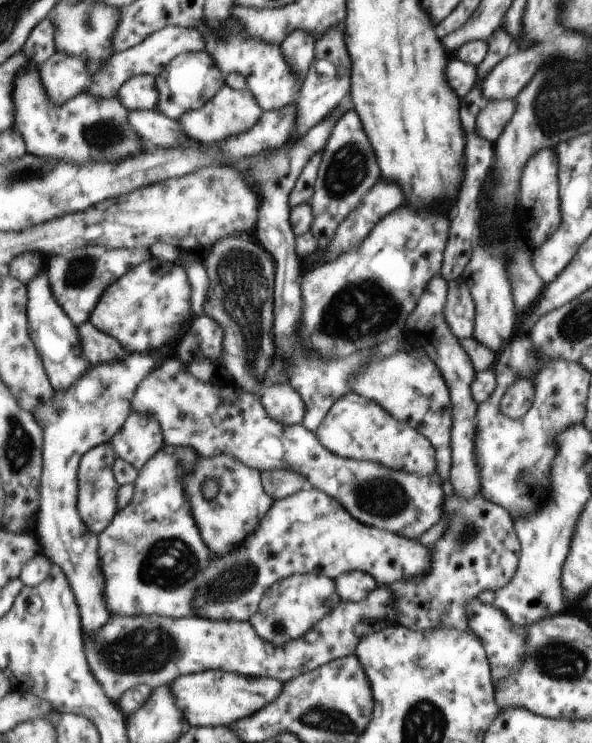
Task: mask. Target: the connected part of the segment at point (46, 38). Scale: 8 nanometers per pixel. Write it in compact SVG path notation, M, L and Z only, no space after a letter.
M50 17L39 24L30 34L24 54L38 66L46 63L55 54L55 24Z

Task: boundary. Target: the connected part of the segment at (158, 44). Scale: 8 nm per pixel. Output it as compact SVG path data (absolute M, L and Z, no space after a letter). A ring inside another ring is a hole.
M168 26L158 30L145 41L126 51L114 52L109 58L109 64L93 76L93 81L88 85L85 92L93 95L97 100L112 99L117 97L121 87L135 75L153 75L155 78L161 74L174 58L183 53L194 53L205 51L205 45L200 30L191 27Z

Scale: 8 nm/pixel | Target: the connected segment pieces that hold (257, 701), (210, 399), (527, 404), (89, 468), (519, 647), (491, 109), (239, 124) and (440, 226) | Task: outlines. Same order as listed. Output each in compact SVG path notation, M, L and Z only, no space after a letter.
M206 670L200 673L183 675L169 686L178 708L192 727L218 727L230 725L261 710L281 694L280 680L265 677L246 677L222 670Z
M168 356L138 386L138 398L134 396L132 410L139 414L154 414L162 427L164 445L176 447L194 446L193 450L204 457L214 457L221 453L230 454L239 462L258 471L285 469L303 475L308 485L323 491L334 498L355 520L363 524L394 532L408 539L418 539L424 532L436 525L442 515L445 494L442 478L434 472L432 475L406 473L373 461L346 459L327 450L316 434L300 425L283 425L267 416L261 404L260 394L250 393L234 385L219 388L214 382L200 381L188 376L184 362Z
M519 377L504 394L500 411L509 418L518 419L525 416L533 406L535 387L532 379Z
M110 442L96 446L81 459L77 510L85 526L97 536L112 524L119 512L117 498L120 496L121 484L118 474L113 471L114 462L117 460L116 452Z
M477 598L468 604L466 608L469 628L481 639L484 646L488 663L491 669L491 676L495 688L495 683L501 681L513 669L517 669L523 662L525 654L525 630L521 627L514 627L508 619L500 613L493 604L481 604Z
M510 99L502 100L502 102L488 102L486 108L482 108L482 112L476 118L478 134L482 134L482 138L494 142L502 134L508 120L512 118L514 106Z
M223 85L202 109L184 114L178 122L181 132L188 139L198 143L212 143L247 132L260 119L263 112L249 89L238 91Z
M398 208L394 210L392 214L388 214L381 222L374 226L374 229L370 232L369 236L357 250L350 250L342 254L340 257L336 257L333 261L329 261L325 265L320 265L311 271L304 272L301 280L301 321L299 326L301 329L298 335L301 335L301 346L305 347L306 351L313 351L318 355L321 355L322 359L326 361L332 361L333 359L340 359L350 357L355 353L368 353L373 348L378 347L382 342L395 338L405 332L404 326L406 320L409 318L410 312L414 311L417 306L418 300L422 295L422 292L427 288L430 280L441 272L442 265L442 252L444 252L444 246L446 246L446 238L448 238L448 220L442 216L442 214L430 214L430 212L414 212L410 208Z

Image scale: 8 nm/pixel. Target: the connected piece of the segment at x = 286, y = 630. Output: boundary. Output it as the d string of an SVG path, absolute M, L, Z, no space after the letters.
M293 575L275 583L265 593L258 611L250 618L249 624L262 641L283 648L288 642L305 636L341 602L334 580L323 575Z

